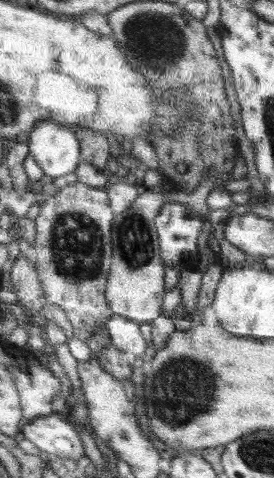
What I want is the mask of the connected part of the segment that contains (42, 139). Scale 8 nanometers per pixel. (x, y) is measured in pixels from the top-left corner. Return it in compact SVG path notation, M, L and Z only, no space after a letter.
M50 120L31 132L28 151L47 180L74 173L79 167L79 139L75 131Z

